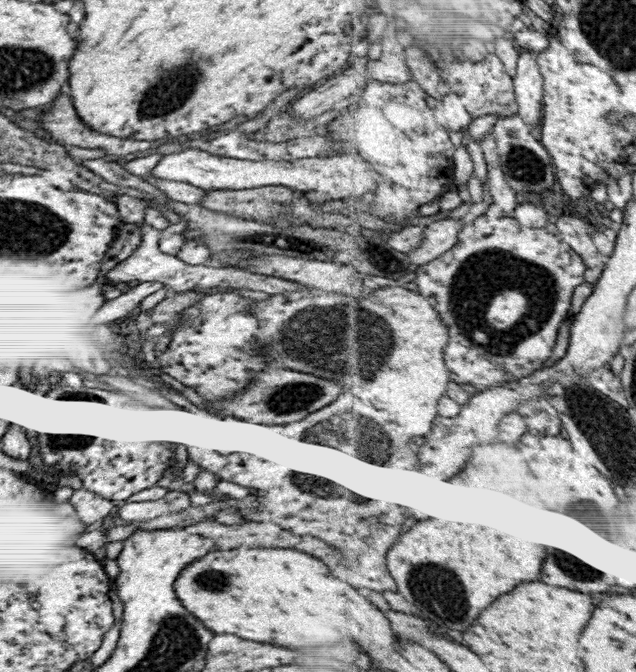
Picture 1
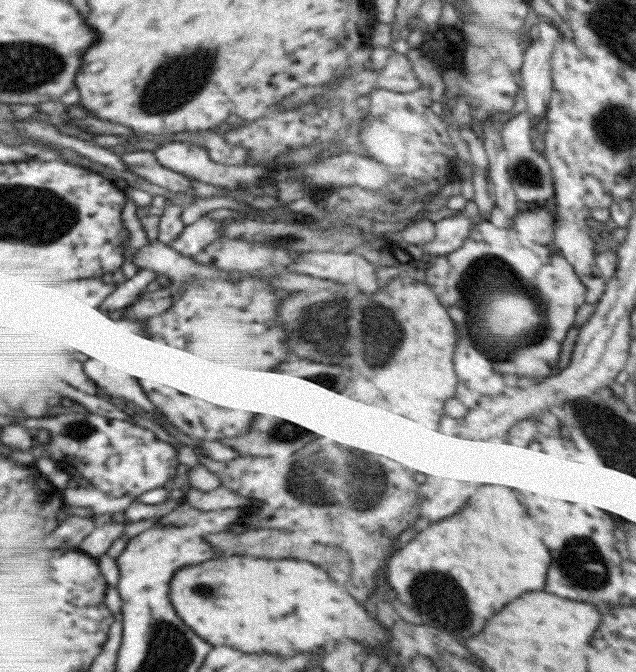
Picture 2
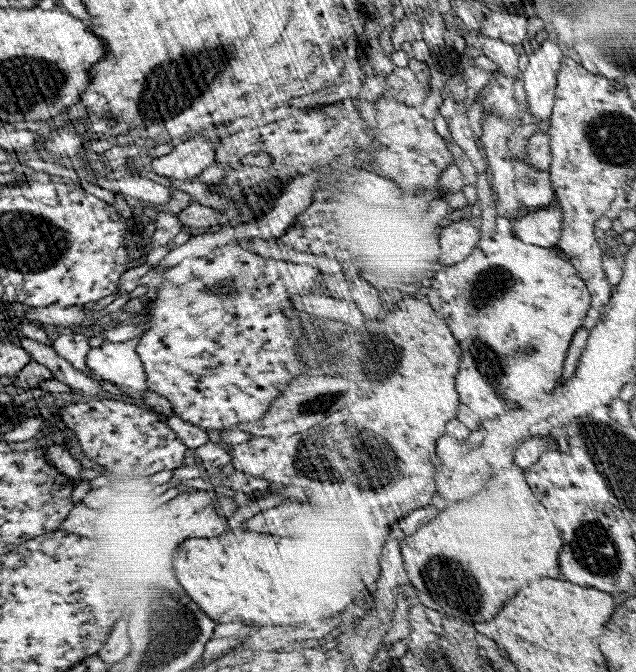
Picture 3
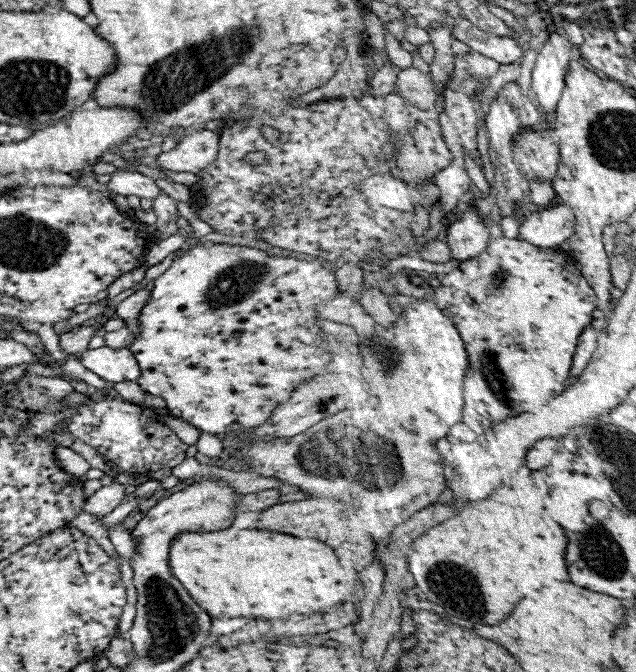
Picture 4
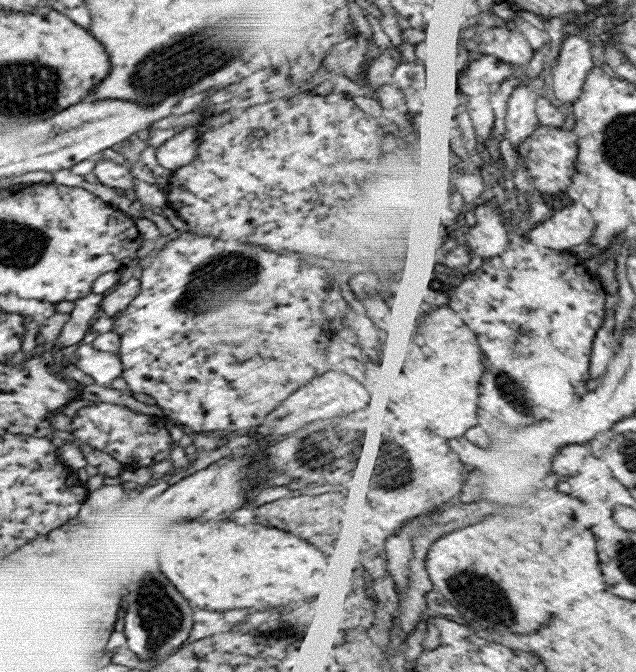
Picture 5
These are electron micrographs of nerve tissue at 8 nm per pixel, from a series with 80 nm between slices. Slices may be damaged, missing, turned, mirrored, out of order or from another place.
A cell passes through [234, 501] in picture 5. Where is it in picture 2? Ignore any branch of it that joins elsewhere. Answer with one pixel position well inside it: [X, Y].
[158, 651]

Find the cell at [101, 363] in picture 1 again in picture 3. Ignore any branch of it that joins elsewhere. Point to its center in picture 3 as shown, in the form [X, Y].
[73, 348]

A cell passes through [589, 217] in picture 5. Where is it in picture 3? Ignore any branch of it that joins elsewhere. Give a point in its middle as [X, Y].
[545, 229]

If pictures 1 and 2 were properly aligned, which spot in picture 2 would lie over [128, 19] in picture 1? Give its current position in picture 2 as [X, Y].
[128, 18]

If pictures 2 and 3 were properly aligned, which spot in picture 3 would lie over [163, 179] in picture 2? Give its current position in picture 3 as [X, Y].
[158, 195]

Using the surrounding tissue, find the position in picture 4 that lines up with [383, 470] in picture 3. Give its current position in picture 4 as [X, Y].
[383, 470]

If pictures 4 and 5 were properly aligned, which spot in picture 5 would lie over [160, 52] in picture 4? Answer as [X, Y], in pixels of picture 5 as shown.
[149, 50]

